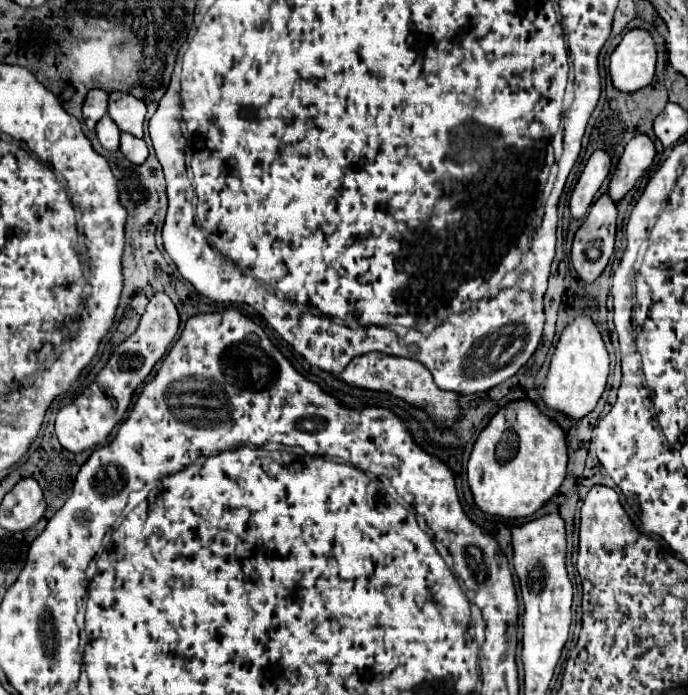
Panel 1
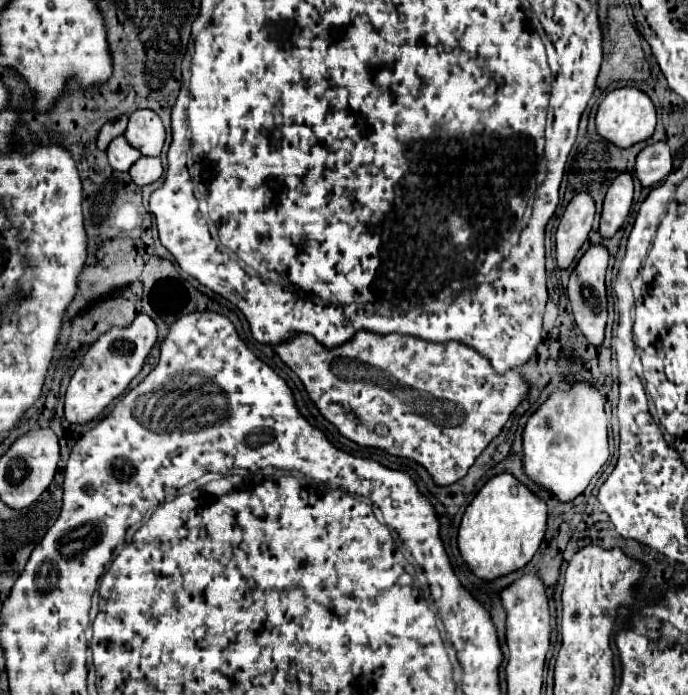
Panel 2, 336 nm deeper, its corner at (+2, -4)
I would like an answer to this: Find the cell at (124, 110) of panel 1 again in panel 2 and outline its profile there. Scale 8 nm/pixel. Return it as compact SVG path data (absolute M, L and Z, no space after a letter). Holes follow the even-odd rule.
M137 110L129 116L129 128L125 130L125 138L143 156L159 156L165 142L165 128L157 112Z

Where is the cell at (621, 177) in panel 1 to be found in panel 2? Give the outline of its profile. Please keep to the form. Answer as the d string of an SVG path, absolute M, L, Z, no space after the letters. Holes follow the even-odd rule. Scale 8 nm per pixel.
M623 172L613 180L613 184L605 194L599 226L599 234L603 238L613 238L621 230L621 226L629 216L631 202L633 202L633 180L631 174Z

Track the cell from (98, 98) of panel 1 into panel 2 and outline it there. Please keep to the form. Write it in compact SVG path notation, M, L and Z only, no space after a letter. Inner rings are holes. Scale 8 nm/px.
M121 116L117 118L115 122L107 122L101 132L99 132L99 138L97 138L97 148L99 150L105 150L109 146L109 142L121 134L125 134L127 130L127 116Z

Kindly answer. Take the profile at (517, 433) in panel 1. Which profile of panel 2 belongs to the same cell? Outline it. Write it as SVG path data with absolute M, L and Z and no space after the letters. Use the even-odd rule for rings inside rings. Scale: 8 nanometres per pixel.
M511 474L491 478L475 496L459 526L457 546L459 554L477 578L497 580L521 570L539 550L545 534L547 504L537 498L527 486L517 482Z

